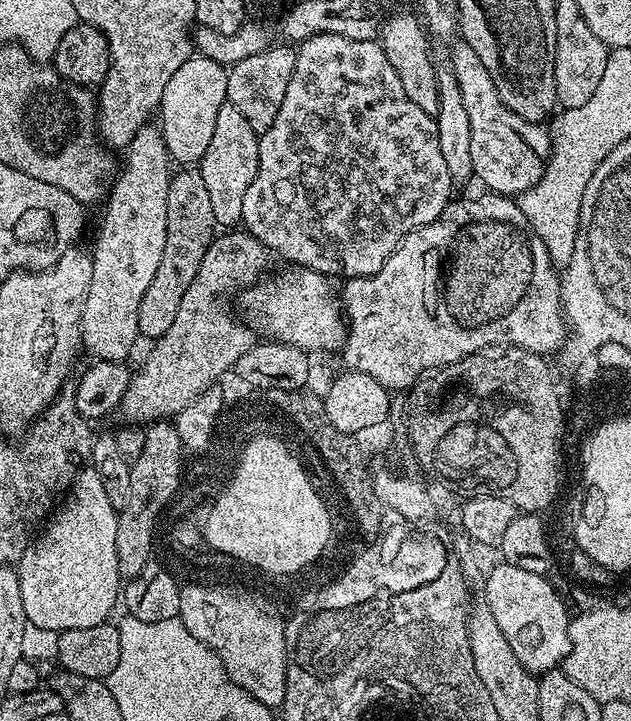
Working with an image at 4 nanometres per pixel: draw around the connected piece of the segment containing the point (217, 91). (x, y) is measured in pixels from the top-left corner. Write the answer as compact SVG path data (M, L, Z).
M194 54L182 62L170 82L166 82L166 94L162 94L158 109L158 127L164 136L168 155L177 165L195 165L206 154L206 146L210 146L210 137L214 135L218 110L228 98L227 81L228 68L225 65L214 62L209 56Z

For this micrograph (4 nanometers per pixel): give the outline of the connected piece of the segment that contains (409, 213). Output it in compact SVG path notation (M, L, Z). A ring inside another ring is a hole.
M318 34L314 38L303 41L295 49L296 61L294 74L290 74L290 86L286 86L286 98L282 98L282 106L278 109L278 118L274 118L274 126L270 130L259 133L258 174L254 174L254 182L250 182L250 190L246 190L246 198L242 202L242 224L251 232L258 242L262 242L269 253L281 256L294 266L309 268L321 272L323 276L351 278L353 276L373 276L394 254L396 247L422 226L434 222L438 214L450 203L454 185L448 169L448 157L440 145L440 135L436 129L433 116L426 114L419 106L414 106L402 87L402 81L390 66L390 58L386 58L386 50L375 40L355 40L342 38L342 34Z

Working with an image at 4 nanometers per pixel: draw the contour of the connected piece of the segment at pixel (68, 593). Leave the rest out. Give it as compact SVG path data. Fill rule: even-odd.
M90 466L81 468L80 473L73 478L71 488L59 501L55 511L47 517L46 523L18 561L22 606L26 609L28 623L62 633L66 630L82 630L86 626L98 626L111 617L108 615L112 607L118 604L122 596L122 577L118 570L116 549L117 515L117 508L110 506L110 497L102 487L102 478L98 478Z

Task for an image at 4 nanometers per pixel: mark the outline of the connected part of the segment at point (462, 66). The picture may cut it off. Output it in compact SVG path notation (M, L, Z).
M457 42L453 46L450 67L454 78L458 78L458 90L462 90L462 106L470 114L470 159L474 162L475 179L480 179L489 193L519 197L542 178L550 151L549 129L543 123L524 120L505 106L490 70L482 66L482 58L468 44Z

